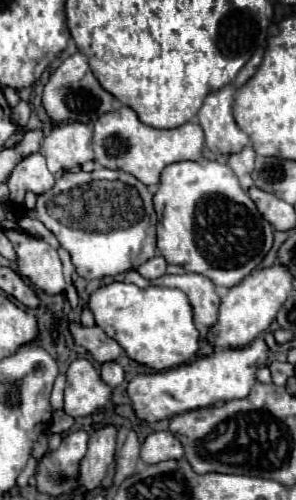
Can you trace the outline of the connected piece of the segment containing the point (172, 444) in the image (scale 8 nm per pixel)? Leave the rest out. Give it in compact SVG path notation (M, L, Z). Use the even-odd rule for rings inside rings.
M151 432L141 446L141 460L147 464L157 464L171 458L183 458L181 442L171 432Z

